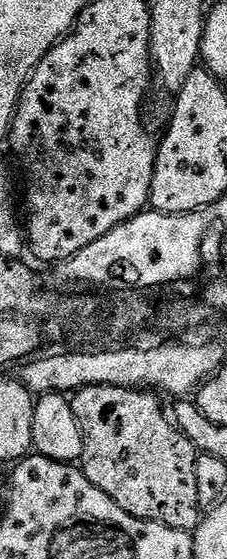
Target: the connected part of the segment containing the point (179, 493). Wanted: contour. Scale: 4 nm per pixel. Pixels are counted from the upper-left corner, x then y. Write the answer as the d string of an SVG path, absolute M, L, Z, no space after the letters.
M88 386L72 395L73 411L79 420L79 432L83 432L83 452L79 468L99 488L107 492L123 512L144 522L158 522L176 530L198 529L203 517L199 504L199 487L195 484L195 464L199 453L196 446L183 436L172 417L165 415L162 399L154 391L132 390L118 386Z

